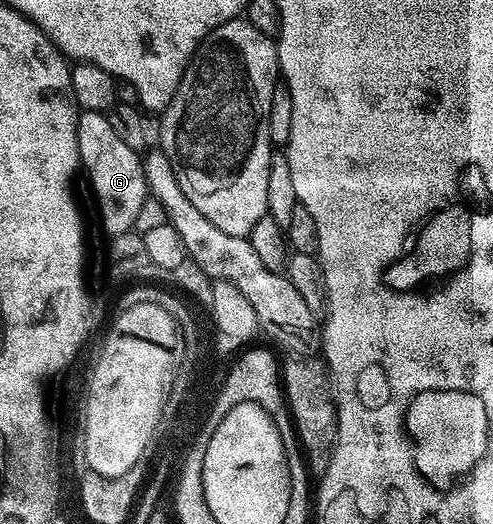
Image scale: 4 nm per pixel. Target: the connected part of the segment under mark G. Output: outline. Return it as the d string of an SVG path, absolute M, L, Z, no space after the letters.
M82 111L77 118L77 141L79 142L80 167L89 175L93 196L97 199L97 212L105 227L106 237L112 238L132 232L138 211L150 195L149 184L145 180L145 166L139 152L127 146L115 134L106 113Z

